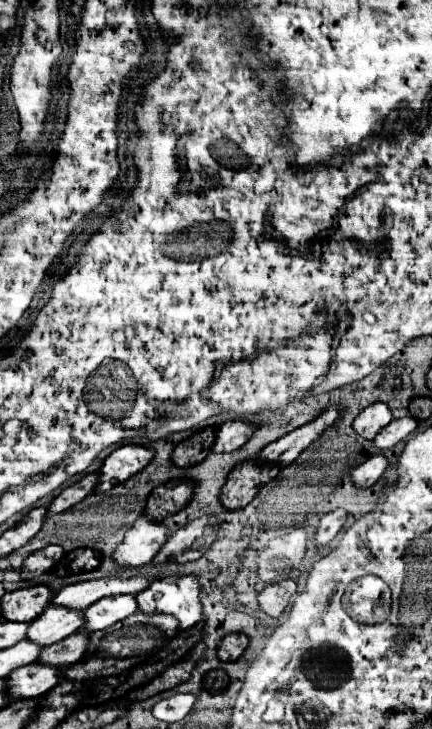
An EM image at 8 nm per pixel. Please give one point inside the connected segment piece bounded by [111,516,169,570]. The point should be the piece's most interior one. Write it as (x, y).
(144, 539)

